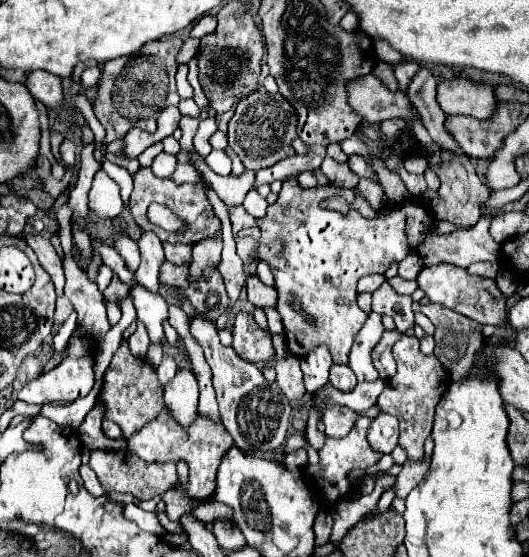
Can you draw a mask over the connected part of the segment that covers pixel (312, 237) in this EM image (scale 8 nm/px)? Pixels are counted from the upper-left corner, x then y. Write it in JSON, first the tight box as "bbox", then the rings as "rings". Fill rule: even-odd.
{"bbox":[258,177,432,365],"rings":[[[296,177],[284,181],[278,201],[268,207],[268,215],[258,221],[262,235],[258,241],[258,257],[272,267],[278,291],[278,313],[284,323],[290,353],[306,357],[316,347],[326,345],[334,363],[348,365],[354,337],[368,319],[368,313],[356,303],[358,279],[370,273],[384,273],[392,261],[402,261],[418,247],[422,233],[432,227],[432,219],[426,205],[412,205],[412,201],[392,207],[388,215],[380,211],[378,219],[364,219],[354,209],[346,215],[320,209],[320,201],[332,195],[340,195],[348,203],[356,197],[352,189],[304,189]],[[290,293],[300,295],[304,315],[312,321],[306,321],[306,317],[290,309]]]}

